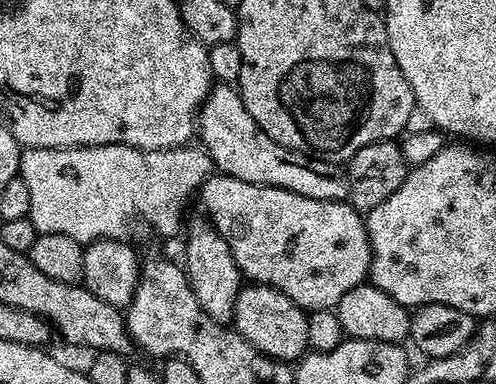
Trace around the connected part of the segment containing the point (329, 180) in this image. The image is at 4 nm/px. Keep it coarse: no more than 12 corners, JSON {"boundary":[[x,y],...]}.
{"boundary":[[215,87],[199,136],[217,173],[348,198],[339,163],[283,148],[239,91]]}

